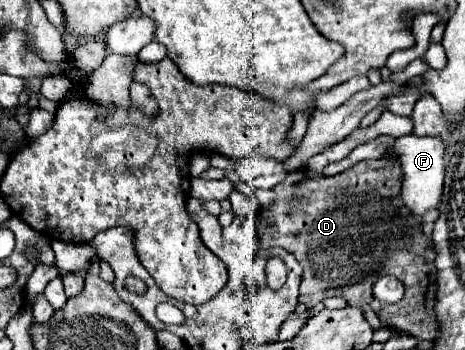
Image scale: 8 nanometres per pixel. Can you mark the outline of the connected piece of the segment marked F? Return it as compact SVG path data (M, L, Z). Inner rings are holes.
M407 134L395 140L393 152L397 154L397 160L401 162L403 170L403 180L401 180L401 202L403 206L411 212L415 218L425 218L427 212L435 210L439 200L441 200L441 190L443 190L443 176L445 176L445 166L447 166L447 144L439 136L415 136Z

